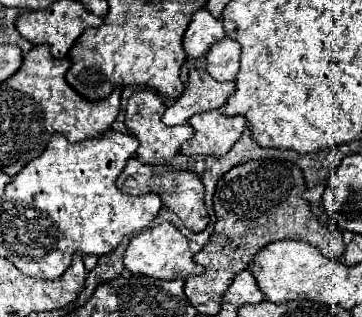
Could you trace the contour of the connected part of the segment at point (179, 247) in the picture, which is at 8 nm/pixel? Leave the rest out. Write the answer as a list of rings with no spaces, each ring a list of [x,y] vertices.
[[[160,223],[132,237],[124,255],[124,267],[132,273],[142,273],[156,279],[186,279],[188,275],[204,273],[204,267],[194,263],[192,259],[192,251],[188,249],[188,239],[172,223]]]

